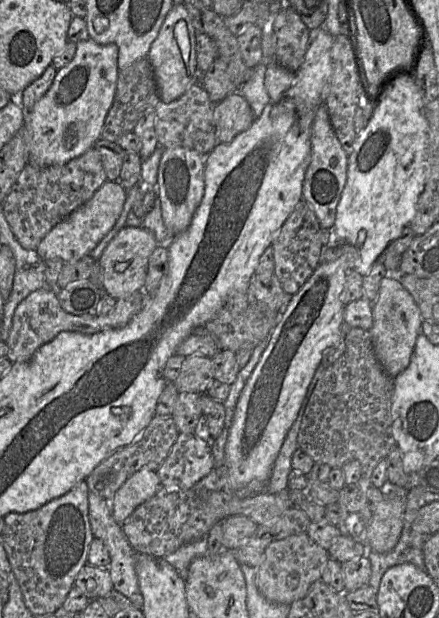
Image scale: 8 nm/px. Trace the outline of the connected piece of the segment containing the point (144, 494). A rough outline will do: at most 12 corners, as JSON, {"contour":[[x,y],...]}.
{"contour":[[140,469],[119,487],[111,514],[123,524],[161,487],[156,471]]}

